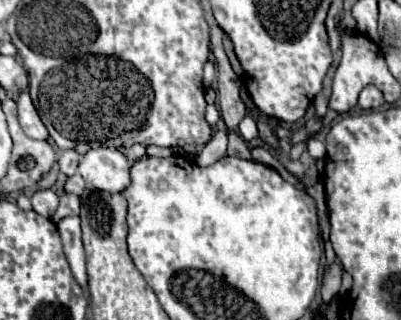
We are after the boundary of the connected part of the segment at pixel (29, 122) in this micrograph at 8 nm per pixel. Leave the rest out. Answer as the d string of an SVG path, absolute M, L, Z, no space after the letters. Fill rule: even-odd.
M28 91L20 93L20 97L18 97L16 103L18 103L18 121L20 121L22 129L24 129L24 133L26 133L28 137L32 137L32 139L42 139L42 141L46 141L46 139L50 137L50 135L48 135L48 129L46 129L44 123L40 121L40 115L38 115L38 111L34 109Z

